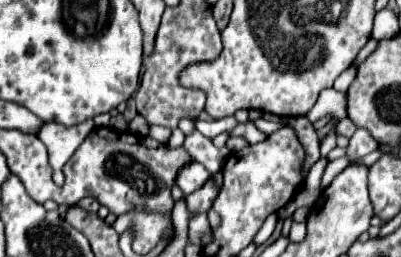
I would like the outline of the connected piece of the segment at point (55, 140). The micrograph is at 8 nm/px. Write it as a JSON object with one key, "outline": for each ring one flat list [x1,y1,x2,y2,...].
{"outline":[[86,120,76,126,62,126,56,122,48,122,40,128,38,138,46,144,50,154,50,166,53,169,54,182,62,186,64,175,62,166,68,162,68,158,76,152,76,148,84,142,84,138,94,130,94,122]]}

